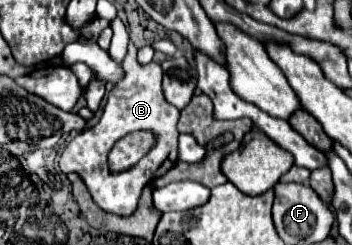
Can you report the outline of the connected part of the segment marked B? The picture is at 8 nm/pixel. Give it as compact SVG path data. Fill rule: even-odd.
M129 43L127 55L121 61L125 69L125 79L121 79L109 93L107 105L103 109L101 119L97 121L95 127L85 129L79 133L63 151L59 159L59 167L63 173L79 173L81 179L85 181L93 201L107 213L115 215L131 215L137 209L137 201L141 197L141 191L147 183L151 183L155 177L167 173L175 163L177 163L177 119L179 119L179 109L167 103L163 97L161 89L161 79L163 79L163 69L157 63L149 63L145 67L139 67L137 63L137 48L133 43ZM131 131L153 131L155 135L155 145L151 151L131 169L113 173L107 167L107 155L111 147L125 137Z

